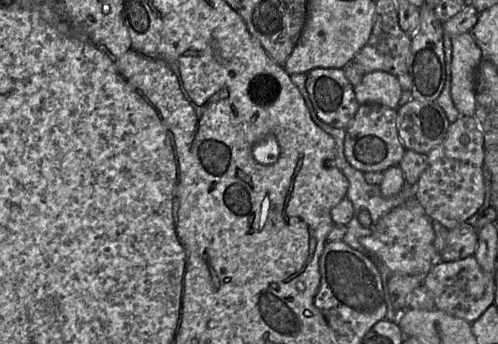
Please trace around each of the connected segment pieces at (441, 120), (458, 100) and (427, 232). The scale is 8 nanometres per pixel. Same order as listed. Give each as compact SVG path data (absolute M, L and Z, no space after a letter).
M412 99L397 109L397 129L407 150L428 154L446 137L450 122L436 101Z
M471 33L451 37L451 97L461 116L474 116L476 108L476 71L482 52Z
M410 198L393 208L370 227L373 229L372 234L360 237L359 241L368 251L369 257L382 262L391 274L425 276L442 261L434 247L433 221L416 198Z

